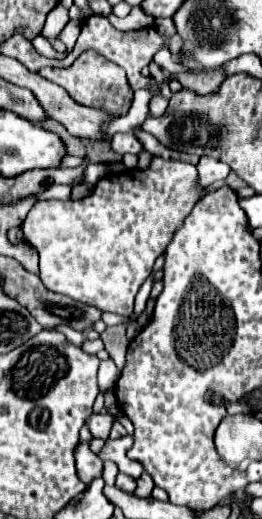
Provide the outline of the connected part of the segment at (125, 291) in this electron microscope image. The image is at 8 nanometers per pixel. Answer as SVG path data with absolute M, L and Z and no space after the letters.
M155 157L147 171L129 169L103 177L85 199L35 203L21 227L27 243L39 251L39 277L49 291L129 317L139 287L199 193L195 165Z

